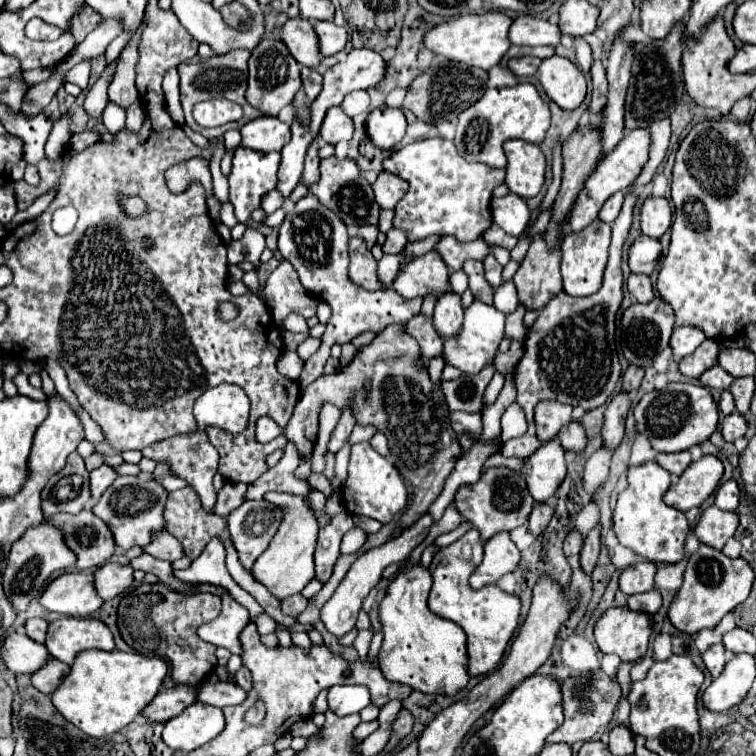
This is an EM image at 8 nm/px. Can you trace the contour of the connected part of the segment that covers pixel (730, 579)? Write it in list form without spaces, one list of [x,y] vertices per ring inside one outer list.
[[[701,543],[699,549],[693,555],[689,555],[685,581],[669,607],[669,619],[679,631],[685,631],[685,633],[713,629],[723,619],[725,613],[733,611],[739,603],[747,599],[753,587],[753,581],[755,581],[755,573],[747,565],[747,561],[731,559],[721,551]]]

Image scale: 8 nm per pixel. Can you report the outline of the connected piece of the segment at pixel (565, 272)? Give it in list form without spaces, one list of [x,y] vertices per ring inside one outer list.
[[[595,219],[587,229],[579,233],[567,233],[561,245],[561,277],[563,277],[563,291],[573,297],[587,297],[599,291],[603,281],[603,269],[607,265],[607,249],[611,241],[611,227],[599,219]]]

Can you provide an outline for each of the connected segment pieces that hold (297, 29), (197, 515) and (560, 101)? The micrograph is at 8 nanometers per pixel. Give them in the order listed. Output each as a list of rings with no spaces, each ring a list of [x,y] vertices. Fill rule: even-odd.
[[[289,19],[281,29],[281,41],[285,41],[291,55],[301,65],[319,67],[321,63],[319,37],[307,19]]]
[[[191,486],[169,493],[165,505],[165,529],[175,535],[189,559],[197,559],[207,541],[223,535],[227,521],[224,517],[207,513]]]
[[[553,55],[543,59],[539,79],[547,97],[565,111],[577,109],[587,95],[587,79],[569,59]]]

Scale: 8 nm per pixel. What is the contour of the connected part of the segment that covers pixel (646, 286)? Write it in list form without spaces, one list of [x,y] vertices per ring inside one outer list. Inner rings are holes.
[[[629,275],[627,289],[635,297],[635,301],[639,301],[639,303],[649,303],[655,297],[651,279],[647,275]]]

